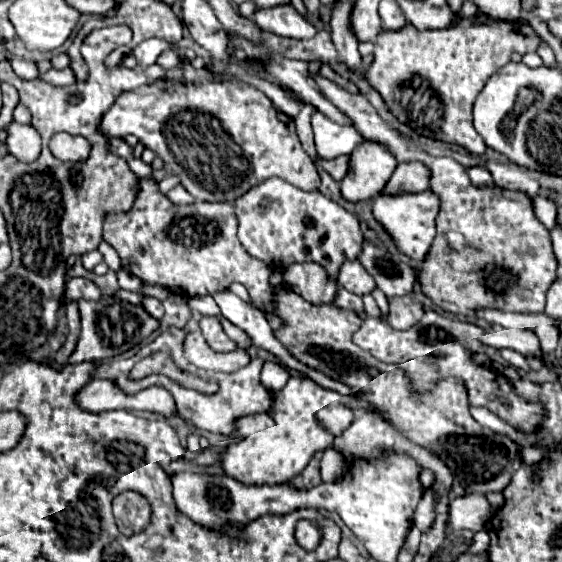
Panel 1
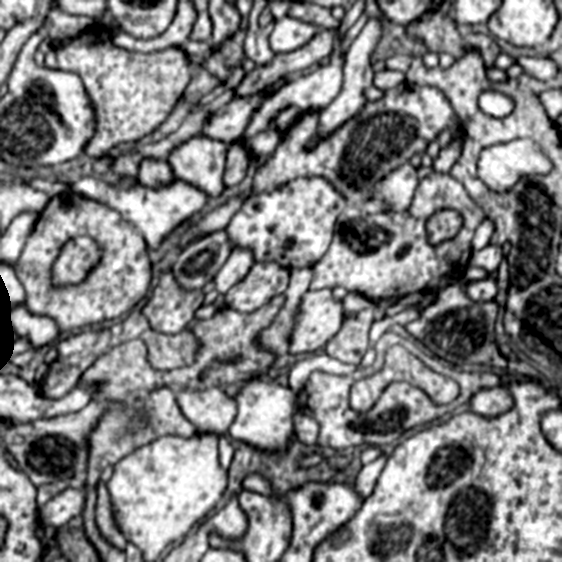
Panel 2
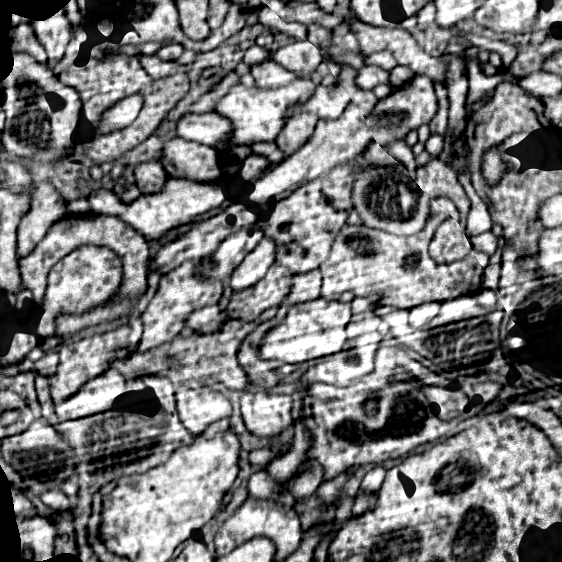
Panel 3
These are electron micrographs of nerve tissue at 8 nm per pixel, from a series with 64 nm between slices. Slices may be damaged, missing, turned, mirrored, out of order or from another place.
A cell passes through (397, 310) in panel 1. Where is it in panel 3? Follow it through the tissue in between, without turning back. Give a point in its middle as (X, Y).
(181, 292)

